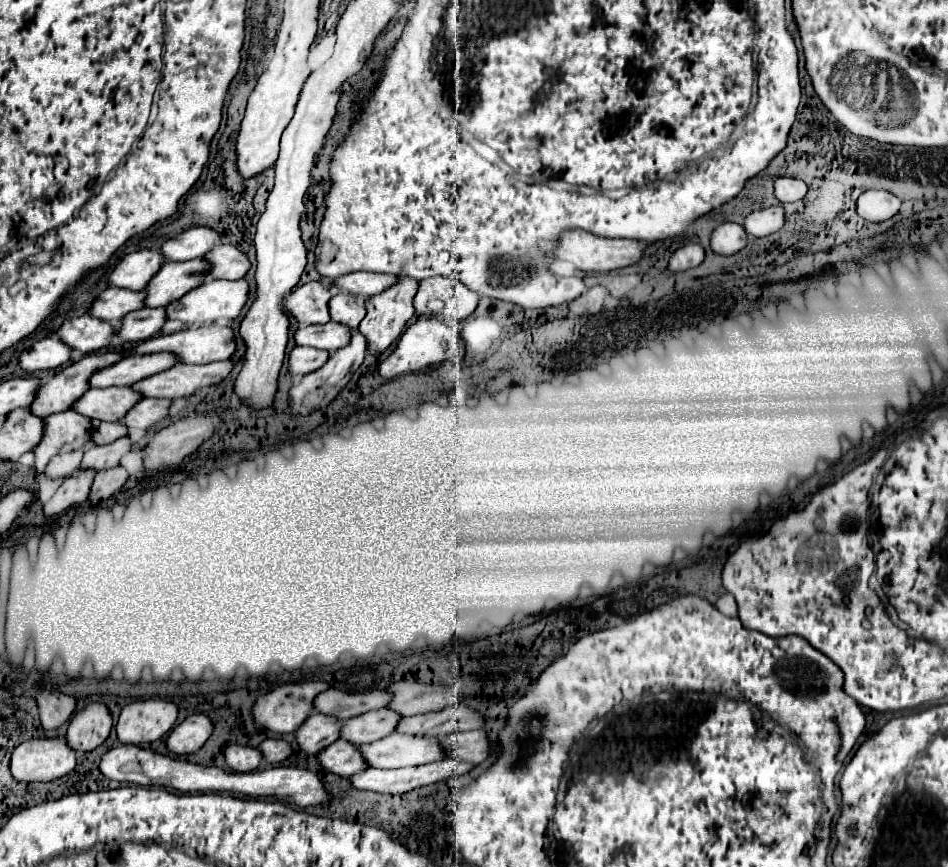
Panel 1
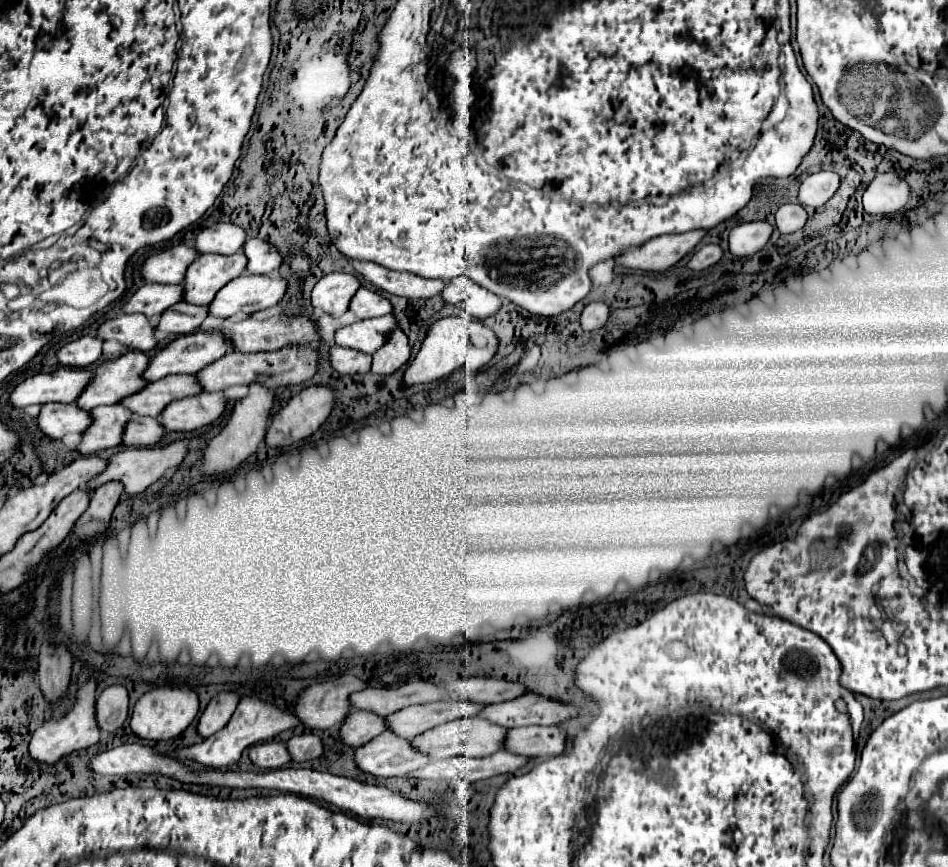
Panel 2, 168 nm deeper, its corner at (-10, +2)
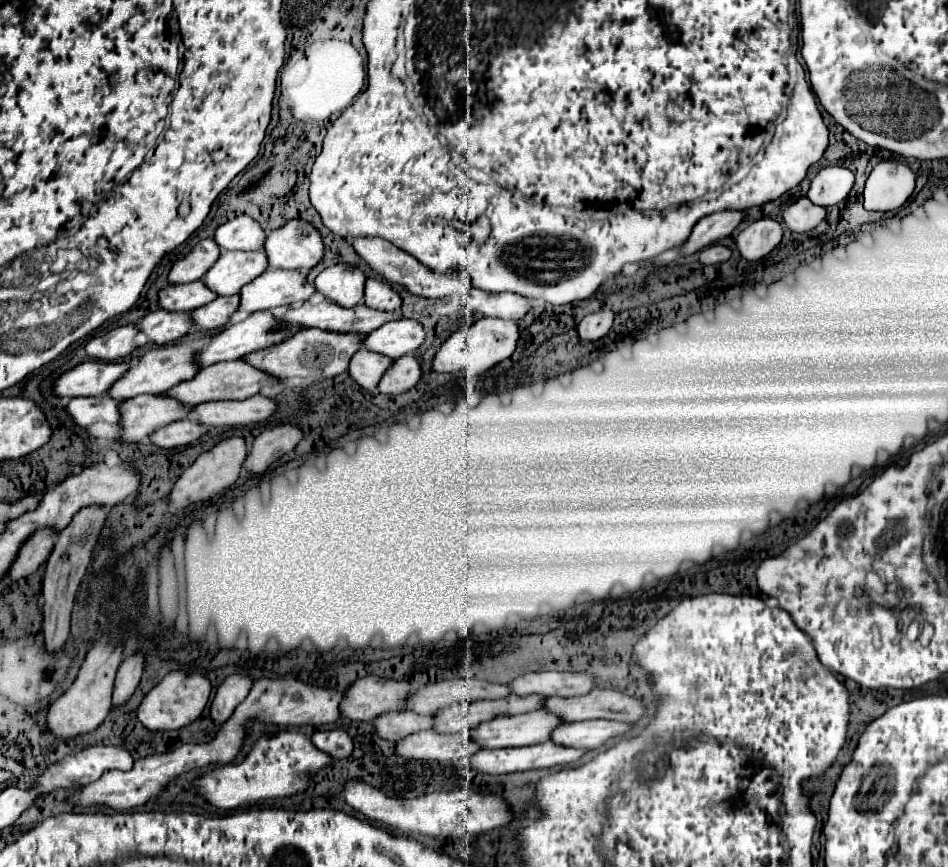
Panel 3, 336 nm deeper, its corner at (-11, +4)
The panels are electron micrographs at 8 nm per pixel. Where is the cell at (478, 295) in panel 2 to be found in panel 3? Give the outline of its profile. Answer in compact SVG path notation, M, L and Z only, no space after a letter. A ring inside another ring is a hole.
M472 288L472 310L480 312L482 316L520 320L530 310L530 302L512 292L488 294L484 290Z

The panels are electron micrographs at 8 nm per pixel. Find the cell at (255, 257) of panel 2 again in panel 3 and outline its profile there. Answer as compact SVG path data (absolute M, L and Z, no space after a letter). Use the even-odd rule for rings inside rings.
M290 220L266 236L264 252L268 268L310 270L320 262L324 246L316 228L302 220Z

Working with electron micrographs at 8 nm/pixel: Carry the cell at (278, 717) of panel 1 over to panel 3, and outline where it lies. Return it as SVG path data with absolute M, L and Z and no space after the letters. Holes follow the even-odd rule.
M380 676L358 678L344 690L342 718L370 722L382 712L406 710L404 702L408 694L408 682L396 682Z

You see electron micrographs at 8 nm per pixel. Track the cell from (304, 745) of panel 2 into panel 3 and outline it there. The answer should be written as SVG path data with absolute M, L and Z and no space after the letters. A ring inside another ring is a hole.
M344 730L314 732L310 740L320 752L326 752L332 758L346 758L352 752L352 738Z

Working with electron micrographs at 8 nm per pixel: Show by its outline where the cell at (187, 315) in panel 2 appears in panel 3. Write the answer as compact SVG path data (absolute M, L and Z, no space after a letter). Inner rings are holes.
M220 296L216 300L212 300L210 304L204 304L202 308L194 308L190 312L190 320L194 326L202 328L202 330L216 330L226 326L230 314L238 308L238 300L240 296Z

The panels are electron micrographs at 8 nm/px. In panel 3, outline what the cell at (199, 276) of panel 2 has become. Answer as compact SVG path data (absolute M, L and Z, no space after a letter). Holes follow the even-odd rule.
M220 250L216 264L202 276L206 288L214 288L218 296L238 294L244 284L266 270L266 254L258 252L230 252Z

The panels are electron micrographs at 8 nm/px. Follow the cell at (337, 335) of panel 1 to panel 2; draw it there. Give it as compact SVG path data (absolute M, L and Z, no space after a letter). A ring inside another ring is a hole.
M393 314L361 320L351 326L343 326L335 332L335 342L341 348L353 348L365 354L375 354L389 338L389 334L399 328Z

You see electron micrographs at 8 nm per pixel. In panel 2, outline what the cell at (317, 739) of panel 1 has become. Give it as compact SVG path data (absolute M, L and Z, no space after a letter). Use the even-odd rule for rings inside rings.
M353 710L341 726L341 740L347 746L363 746L387 730L387 720L369 710Z

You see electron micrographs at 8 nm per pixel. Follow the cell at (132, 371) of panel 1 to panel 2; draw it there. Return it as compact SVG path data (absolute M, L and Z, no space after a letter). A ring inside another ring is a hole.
M193 332L175 338L167 348L151 358L145 378L149 382L161 380L169 374L197 374L211 362L225 356L233 344L219 332Z

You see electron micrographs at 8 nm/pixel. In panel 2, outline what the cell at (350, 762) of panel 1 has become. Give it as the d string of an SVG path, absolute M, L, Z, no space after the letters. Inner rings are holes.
M385 732L357 748L355 762L363 772L375 776L409 776L431 762L431 756L413 748L413 744L395 732Z

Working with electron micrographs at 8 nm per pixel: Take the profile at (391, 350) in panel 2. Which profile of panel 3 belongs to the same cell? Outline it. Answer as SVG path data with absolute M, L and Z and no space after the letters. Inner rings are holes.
M412 354L400 356L394 360L394 368L382 376L382 382L378 382L378 390L382 394L402 394L410 388L414 388L420 380L420 364Z

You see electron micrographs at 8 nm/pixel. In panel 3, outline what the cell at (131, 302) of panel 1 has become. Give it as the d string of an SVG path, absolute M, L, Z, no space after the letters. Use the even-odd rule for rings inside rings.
M200 280L190 284L170 284L158 292L158 308L170 312L188 312L212 302L216 294Z

